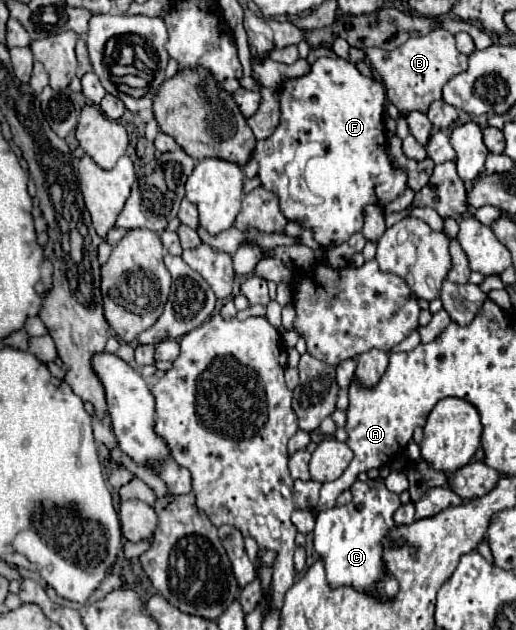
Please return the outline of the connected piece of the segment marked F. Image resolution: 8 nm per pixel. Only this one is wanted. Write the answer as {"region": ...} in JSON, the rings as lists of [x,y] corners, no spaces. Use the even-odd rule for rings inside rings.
{"region":[[[350,49],[350,55],[352,55],[352,61],[346,61],[340,57],[320,57],[310,67],[308,75],[298,77],[298,79],[288,79],[284,83],[284,87],[280,91],[280,109],[282,109],[280,125],[268,139],[262,139],[256,143],[256,153],[254,153],[254,159],[260,165],[258,177],[262,181],[262,187],[278,195],[282,215],[288,221],[296,221],[300,227],[310,229],[314,233],[314,239],[322,247],[340,245],[340,243],[348,241],[350,235],[360,233],[362,225],[364,225],[364,207],[380,205],[380,209],[386,211],[386,205],[404,193],[406,181],[408,181],[406,171],[402,167],[394,167],[386,153],[386,133],[384,133],[386,93],[384,93],[384,87],[380,81],[368,79],[356,69],[354,61],[364,59],[362,51]],[[302,141],[320,141],[320,145],[328,153],[338,153],[338,167],[348,169],[346,187],[340,187],[340,191],[332,193],[330,199],[326,197],[326,201],[322,201],[320,205],[304,205],[304,203],[290,199],[290,195],[288,195],[288,177],[284,173],[284,167],[286,167],[286,163],[290,163],[294,159],[294,151],[296,151],[298,143],[302,143]]]}

